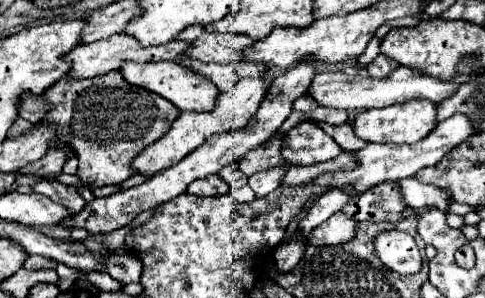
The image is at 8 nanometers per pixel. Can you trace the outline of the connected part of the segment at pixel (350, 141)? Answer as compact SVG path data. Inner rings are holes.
M319 123L321 127L323 127L323 131L327 133L327 135L331 135L335 141L337 141L337 145L341 145L341 149L345 149L345 151L359 151L359 149L363 149L365 147L365 143L361 141L361 137L357 137L355 135L355 131L353 131L353 127L351 127L351 123L345 123L345 125L327 125L327 123Z

